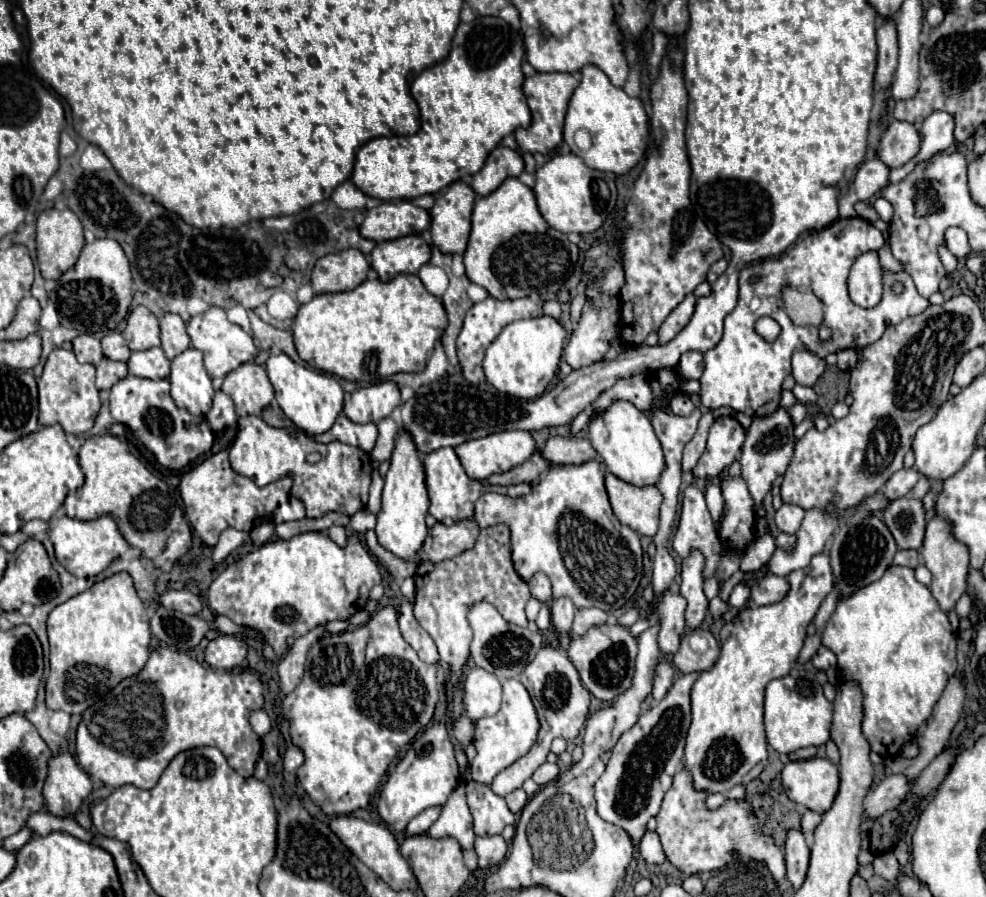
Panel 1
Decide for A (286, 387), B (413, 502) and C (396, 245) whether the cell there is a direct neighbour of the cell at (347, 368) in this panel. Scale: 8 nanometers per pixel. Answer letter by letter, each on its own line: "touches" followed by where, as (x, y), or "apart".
A: touches (321, 370)
B: apart
C: touches (394, 277)

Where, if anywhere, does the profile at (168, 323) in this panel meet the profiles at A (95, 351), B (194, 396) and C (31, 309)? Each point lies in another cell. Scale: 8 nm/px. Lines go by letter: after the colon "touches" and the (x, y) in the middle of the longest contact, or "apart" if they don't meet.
A: apart
B: touches (181, 352)
C: apart

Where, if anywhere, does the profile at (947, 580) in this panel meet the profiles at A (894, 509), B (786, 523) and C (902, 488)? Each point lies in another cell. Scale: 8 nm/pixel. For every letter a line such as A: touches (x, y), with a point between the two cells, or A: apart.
A: touches (923, 536)
B: apart
C: apart

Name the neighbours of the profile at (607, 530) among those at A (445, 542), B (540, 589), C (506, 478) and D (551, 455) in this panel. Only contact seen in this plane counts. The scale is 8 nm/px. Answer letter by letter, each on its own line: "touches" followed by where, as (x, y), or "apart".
A: touches (476, 522)
B: touches (547, 577)
C: touches (541, 476)
D: touches (573, 463)

